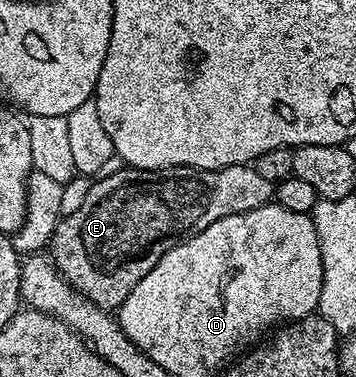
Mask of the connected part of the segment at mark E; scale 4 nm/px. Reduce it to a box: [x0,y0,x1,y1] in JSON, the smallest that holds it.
[49,164,276,311]

